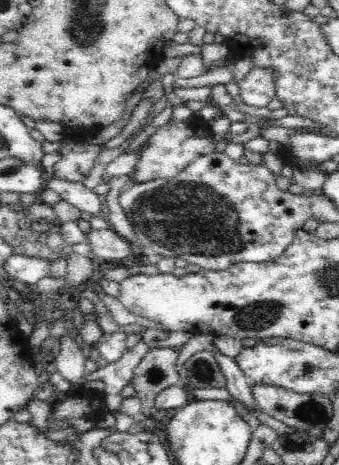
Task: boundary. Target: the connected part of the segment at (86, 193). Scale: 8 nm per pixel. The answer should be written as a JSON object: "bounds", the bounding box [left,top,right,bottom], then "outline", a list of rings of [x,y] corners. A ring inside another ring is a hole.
{"bounds":[45,175,105,219],"outline":[[[46,175],[45,186],[58,193],[61,199],[76,206],[76,209],[84,211],[84,213],[90,213],[91,216],[96,215],[96,217],[105,219],[105,207],[100,201],[100,197],[94,190],[86,188],[82,182],[72,183]]]}

